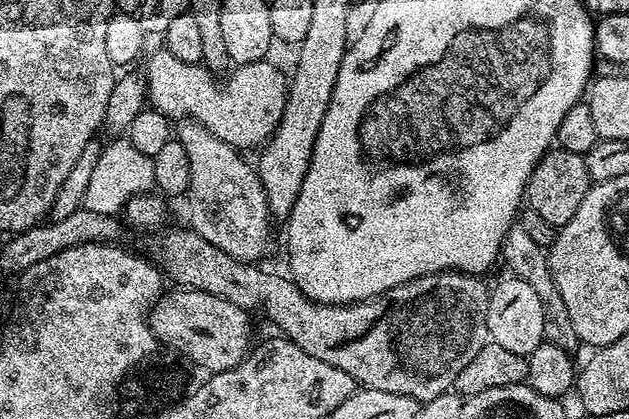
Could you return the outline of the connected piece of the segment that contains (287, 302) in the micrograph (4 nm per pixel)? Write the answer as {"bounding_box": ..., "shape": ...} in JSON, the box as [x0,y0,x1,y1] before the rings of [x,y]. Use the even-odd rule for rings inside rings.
{"bounding_box":[157,226,489,401],"shape":[[[186,226],[167,230],[158,232],[157,266],[170,282],[171,279],[175,282],[172,284],[201,293],[213,293],[213,297],[221,297],[229,301],[229,305],[237,305],[248,313],[260,307],[283,330],[280,332],[305,349],[309,357],[317,357],[317,361],[325,361],[325,365],[333,365],[333,369],[349,373],[360,388],[368,391],[397,393],[420,401],[441,397],[454,388],[457,373],[461,373],[470,359],[489,342],[486,327],[489,283],[486,283],[486,278],[467,275],[464,271],[438,271],[410,279],[373,299],[362,299],[360,303],[318,303],[305,297],[295,280],[286,274],[278,275],[275,271],[266,271],[261,267],[263,265],[238,260]]]}

